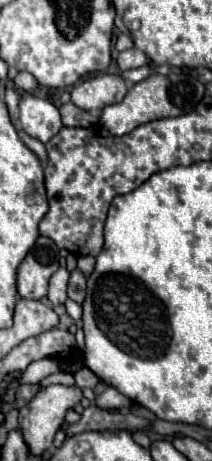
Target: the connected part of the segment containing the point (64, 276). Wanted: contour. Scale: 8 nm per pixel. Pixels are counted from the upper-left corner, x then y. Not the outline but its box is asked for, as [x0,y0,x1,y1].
[47,269,69,307]

